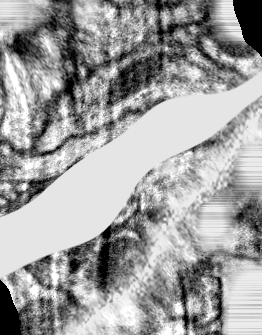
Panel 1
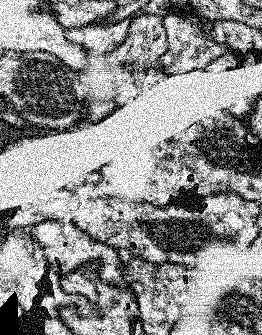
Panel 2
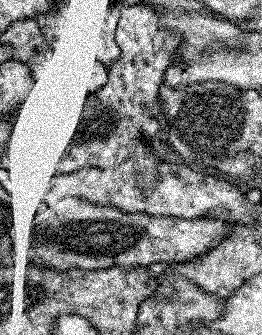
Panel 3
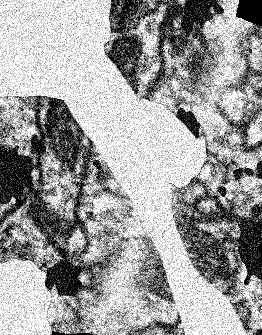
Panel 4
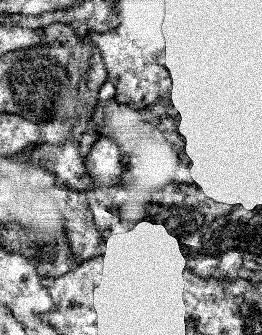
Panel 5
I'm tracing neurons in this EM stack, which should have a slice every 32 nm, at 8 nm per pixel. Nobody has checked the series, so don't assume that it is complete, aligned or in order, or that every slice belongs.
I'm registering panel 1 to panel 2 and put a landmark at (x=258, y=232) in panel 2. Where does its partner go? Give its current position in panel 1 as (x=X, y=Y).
(x=216, y=65)

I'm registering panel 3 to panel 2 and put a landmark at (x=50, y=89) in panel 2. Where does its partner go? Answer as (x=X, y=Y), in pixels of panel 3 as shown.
(x=202, y=123)

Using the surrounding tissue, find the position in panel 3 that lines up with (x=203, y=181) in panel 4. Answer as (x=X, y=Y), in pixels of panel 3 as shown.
(x=155, y=87)

